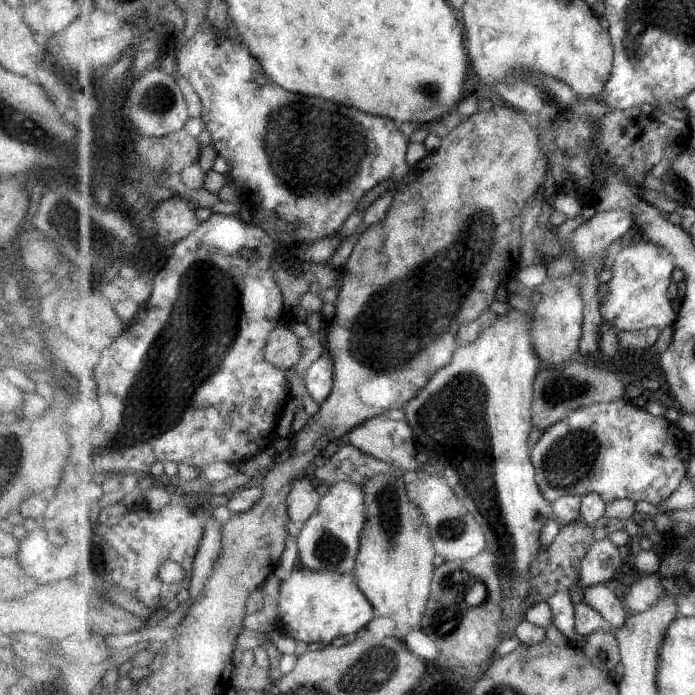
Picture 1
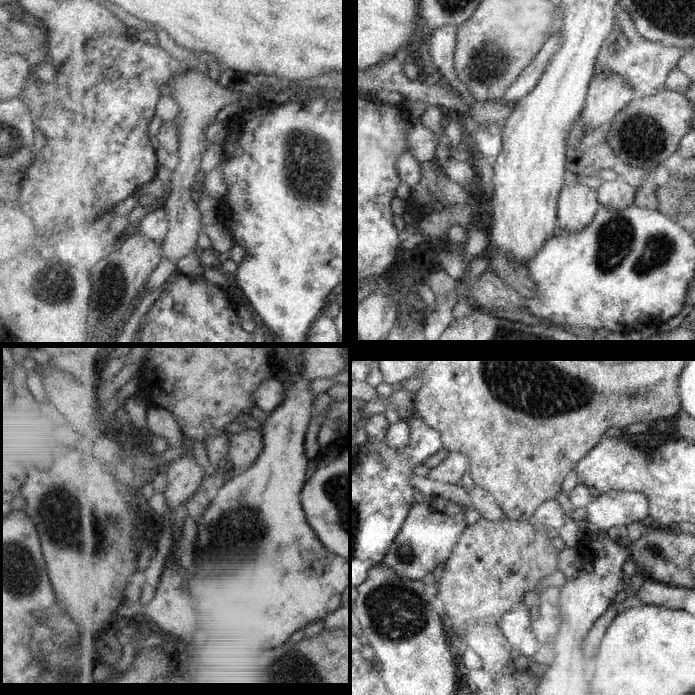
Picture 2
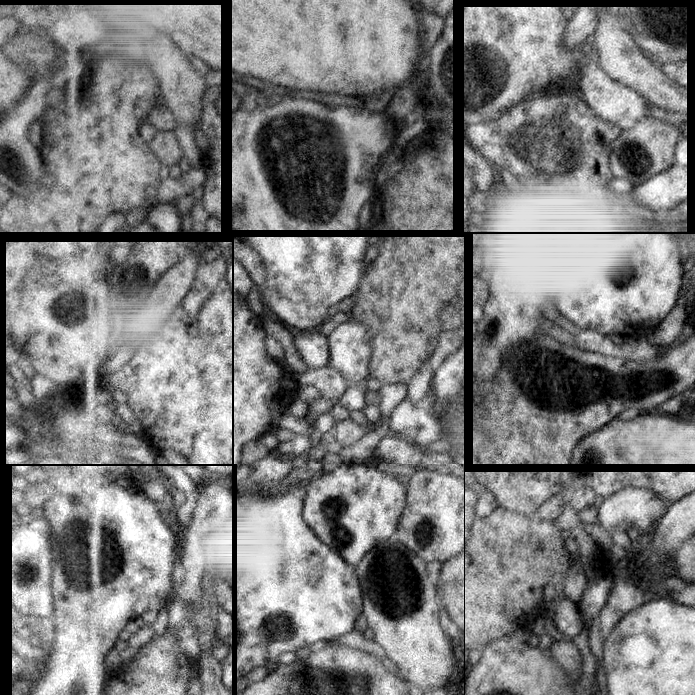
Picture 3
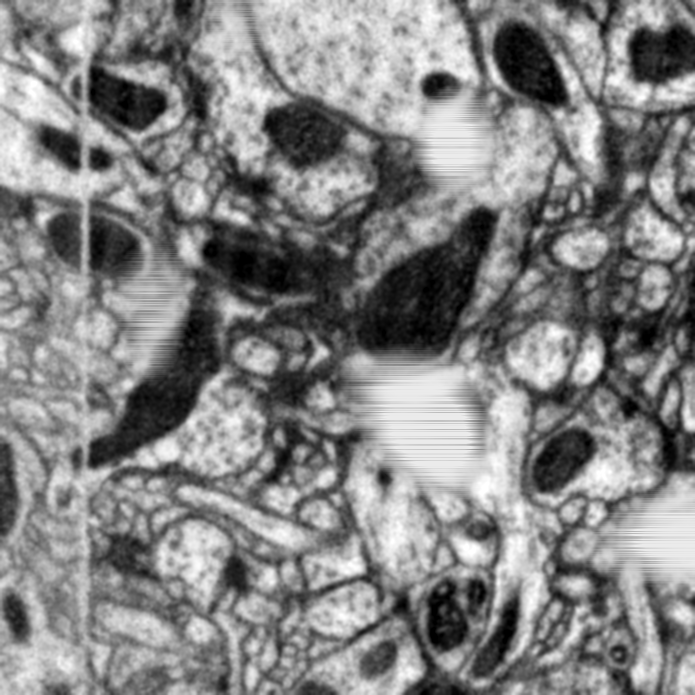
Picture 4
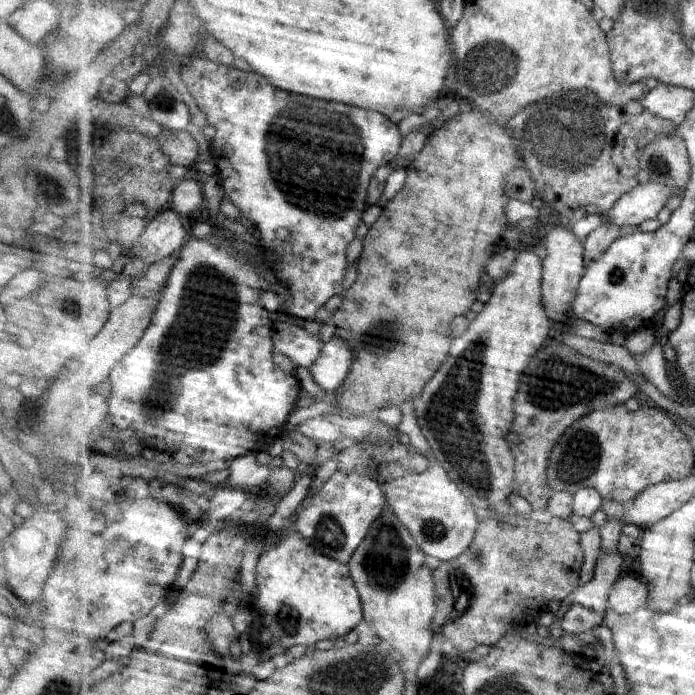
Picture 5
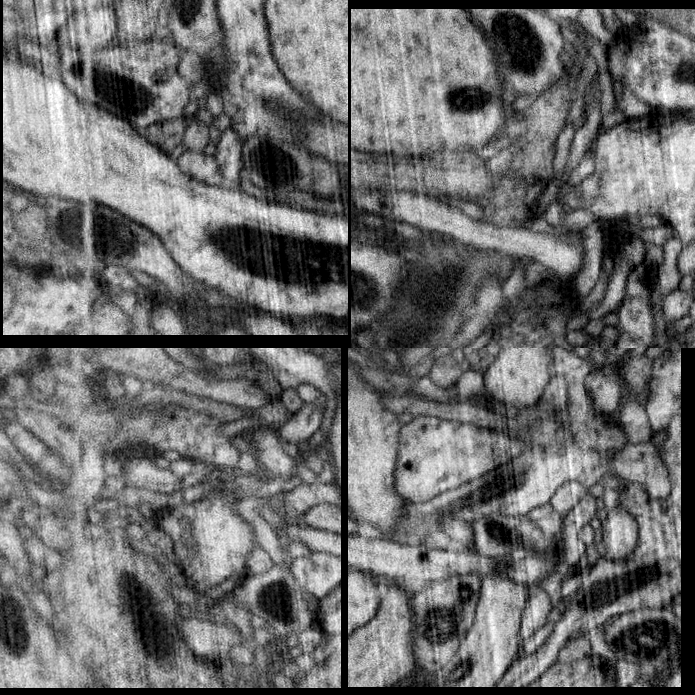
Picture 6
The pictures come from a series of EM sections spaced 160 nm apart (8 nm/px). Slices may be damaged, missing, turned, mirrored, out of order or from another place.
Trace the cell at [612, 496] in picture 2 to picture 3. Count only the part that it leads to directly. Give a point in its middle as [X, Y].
[642, 509]

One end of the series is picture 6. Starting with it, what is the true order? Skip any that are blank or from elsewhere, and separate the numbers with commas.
6, 4, 1, 5, 3, 2

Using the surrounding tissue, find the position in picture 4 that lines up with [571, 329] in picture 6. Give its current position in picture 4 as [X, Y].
[568, 320]

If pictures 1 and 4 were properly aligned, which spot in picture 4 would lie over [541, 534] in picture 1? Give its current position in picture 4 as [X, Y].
[541, 534]

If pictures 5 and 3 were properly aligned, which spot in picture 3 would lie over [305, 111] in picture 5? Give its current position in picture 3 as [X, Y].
[294, 109]

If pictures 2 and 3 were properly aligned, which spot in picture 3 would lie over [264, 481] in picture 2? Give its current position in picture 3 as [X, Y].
[266, 495]

